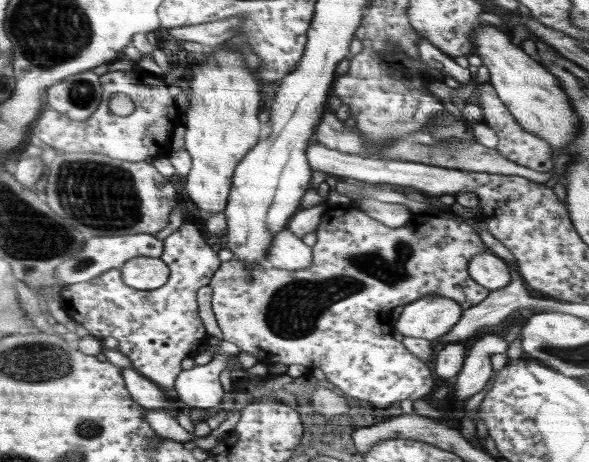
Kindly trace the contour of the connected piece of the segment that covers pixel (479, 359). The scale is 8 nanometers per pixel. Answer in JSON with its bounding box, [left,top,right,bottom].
[451,335,509,401]

